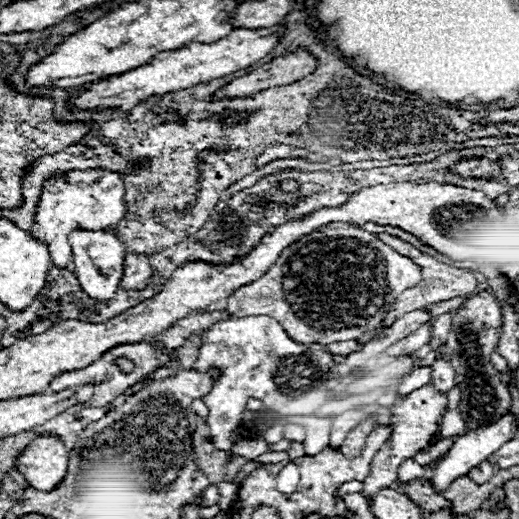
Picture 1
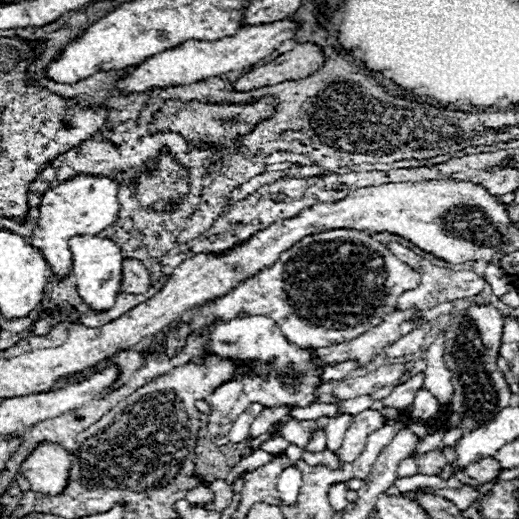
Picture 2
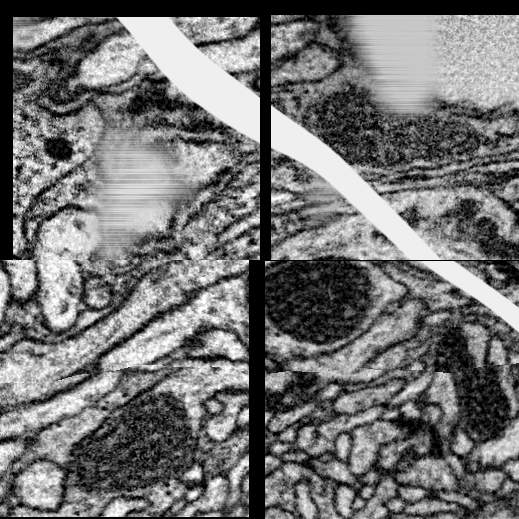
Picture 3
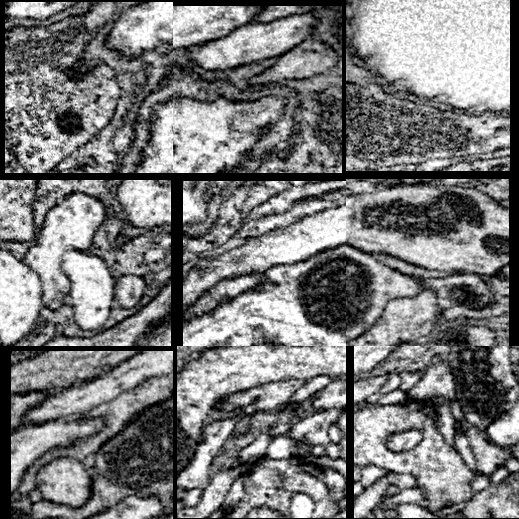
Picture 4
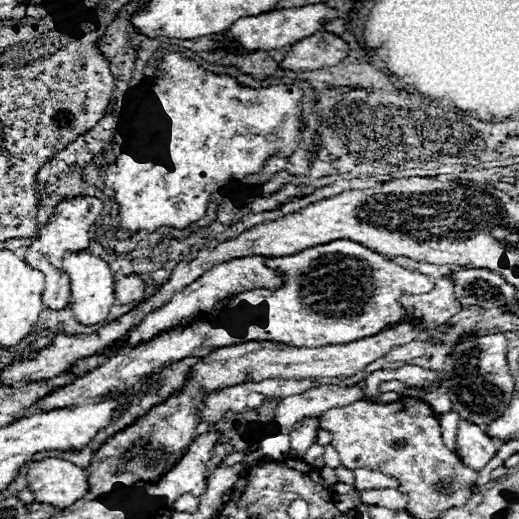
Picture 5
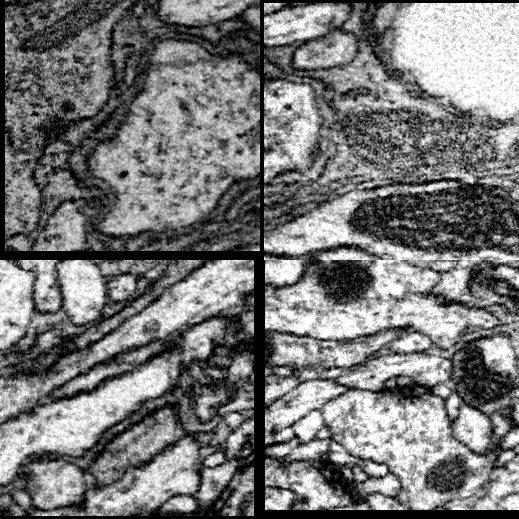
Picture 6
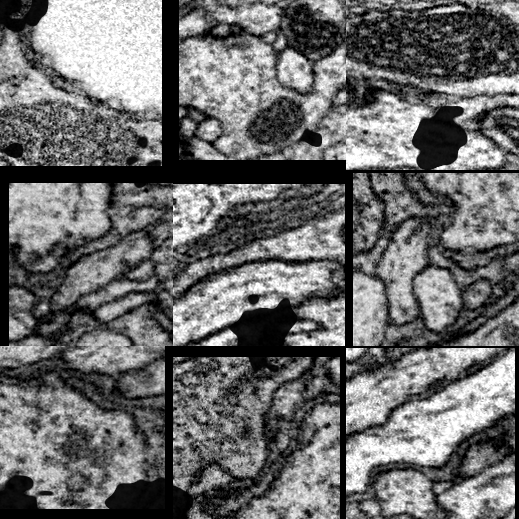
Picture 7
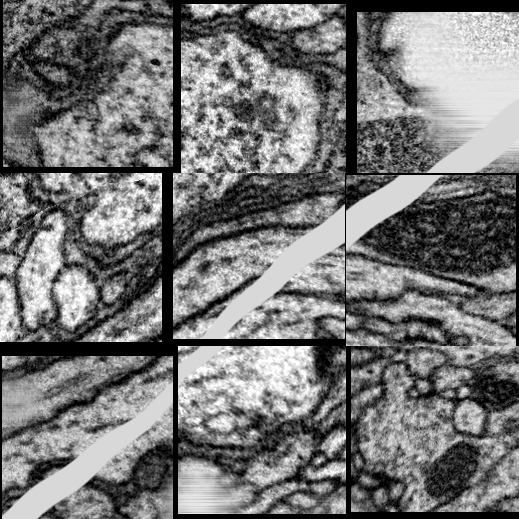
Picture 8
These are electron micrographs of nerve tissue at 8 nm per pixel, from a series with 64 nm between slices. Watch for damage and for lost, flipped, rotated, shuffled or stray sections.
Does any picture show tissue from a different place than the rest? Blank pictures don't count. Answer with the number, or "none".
none

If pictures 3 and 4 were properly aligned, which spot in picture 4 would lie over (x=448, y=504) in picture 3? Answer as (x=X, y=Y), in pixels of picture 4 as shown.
(x=449, y=488)

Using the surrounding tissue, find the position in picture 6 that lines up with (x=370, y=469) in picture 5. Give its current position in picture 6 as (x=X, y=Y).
(x=375, y=460)

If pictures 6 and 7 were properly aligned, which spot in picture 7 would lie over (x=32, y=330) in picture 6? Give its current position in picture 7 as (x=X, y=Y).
(x=390, y=334)

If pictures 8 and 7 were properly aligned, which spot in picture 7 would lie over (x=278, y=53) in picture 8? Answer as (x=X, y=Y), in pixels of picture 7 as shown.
(x=108, y=392)

